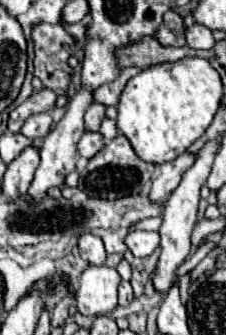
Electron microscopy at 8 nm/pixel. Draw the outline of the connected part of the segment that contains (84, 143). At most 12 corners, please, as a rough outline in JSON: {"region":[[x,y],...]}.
{"region":[[85,132],[77,144],[83,158],[93,158],[105,146],[99,132]]}

